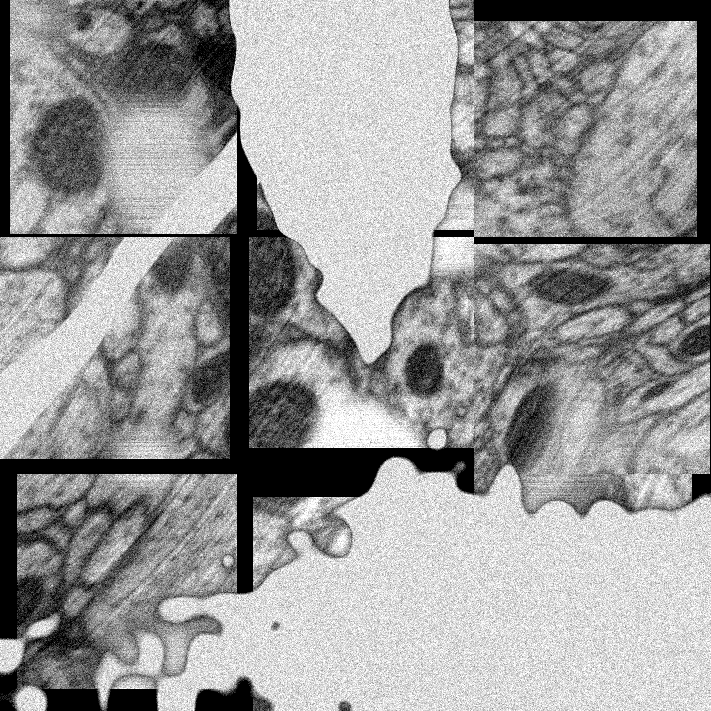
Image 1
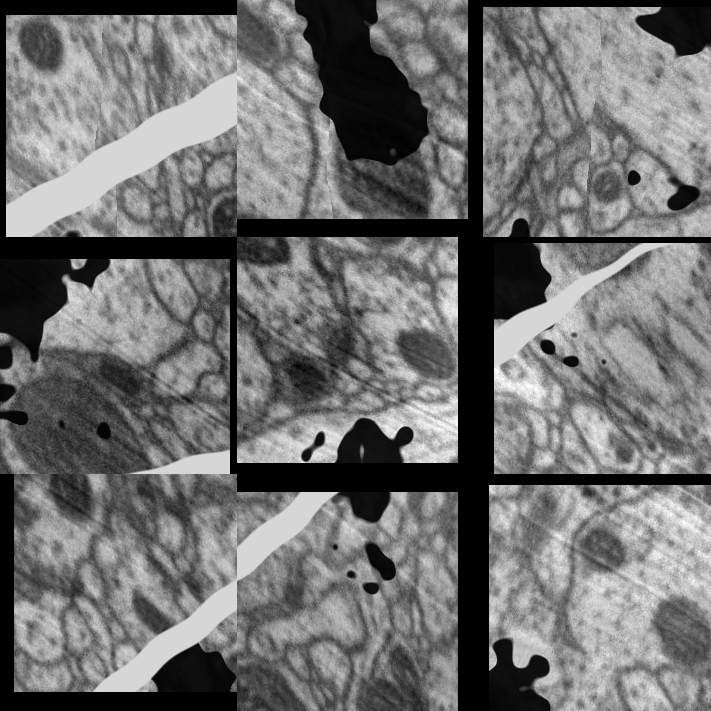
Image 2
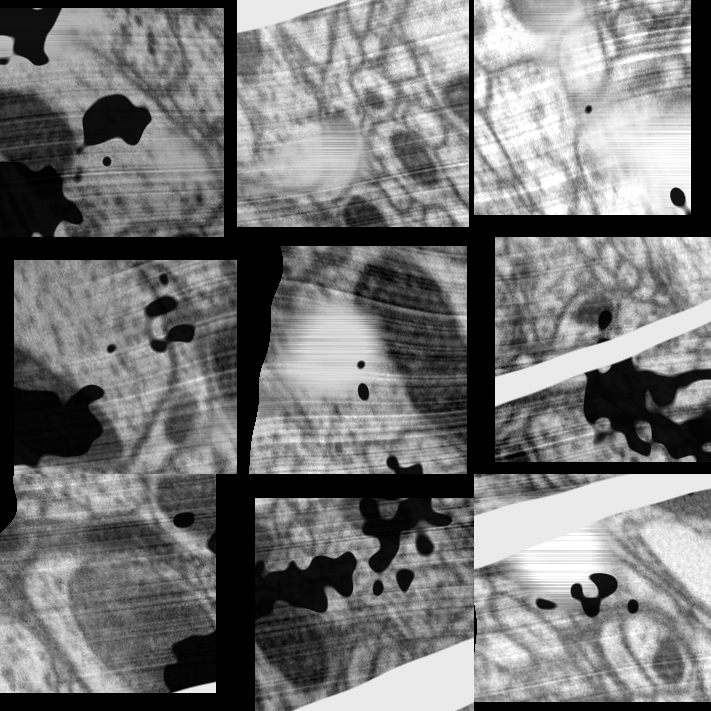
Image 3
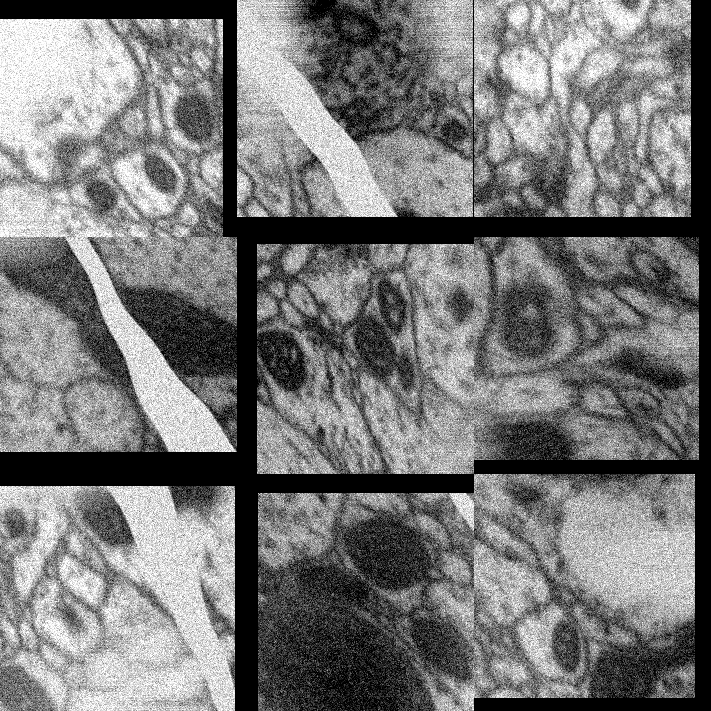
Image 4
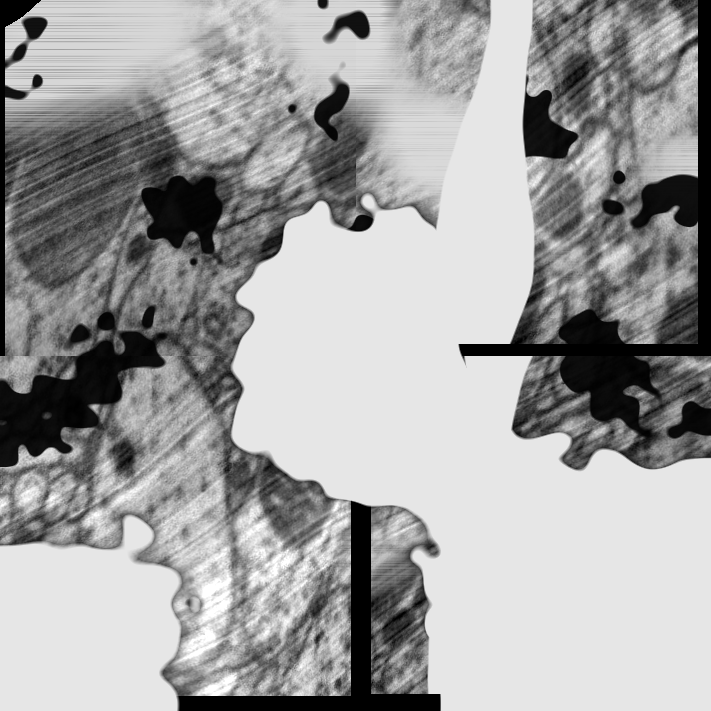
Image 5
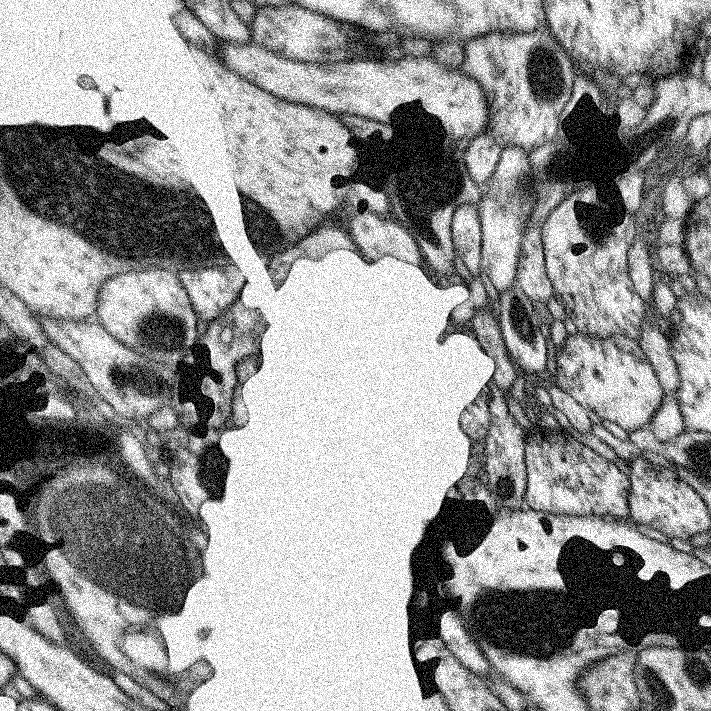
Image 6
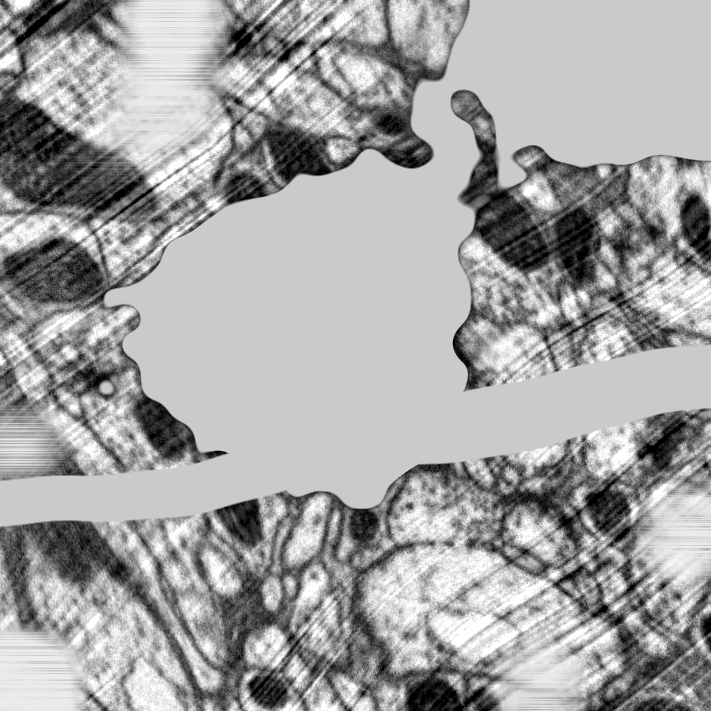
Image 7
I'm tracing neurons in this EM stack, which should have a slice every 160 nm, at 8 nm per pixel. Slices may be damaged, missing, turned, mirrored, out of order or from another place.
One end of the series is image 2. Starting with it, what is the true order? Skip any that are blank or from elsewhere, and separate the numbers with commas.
2, 5, 4, 3, 6, 7, 1

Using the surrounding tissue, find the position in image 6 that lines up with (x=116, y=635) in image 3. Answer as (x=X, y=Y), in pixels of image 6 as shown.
(x=78, y=537)

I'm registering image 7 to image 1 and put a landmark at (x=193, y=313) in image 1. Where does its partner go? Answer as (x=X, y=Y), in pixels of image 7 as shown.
(x=350, y=131)

